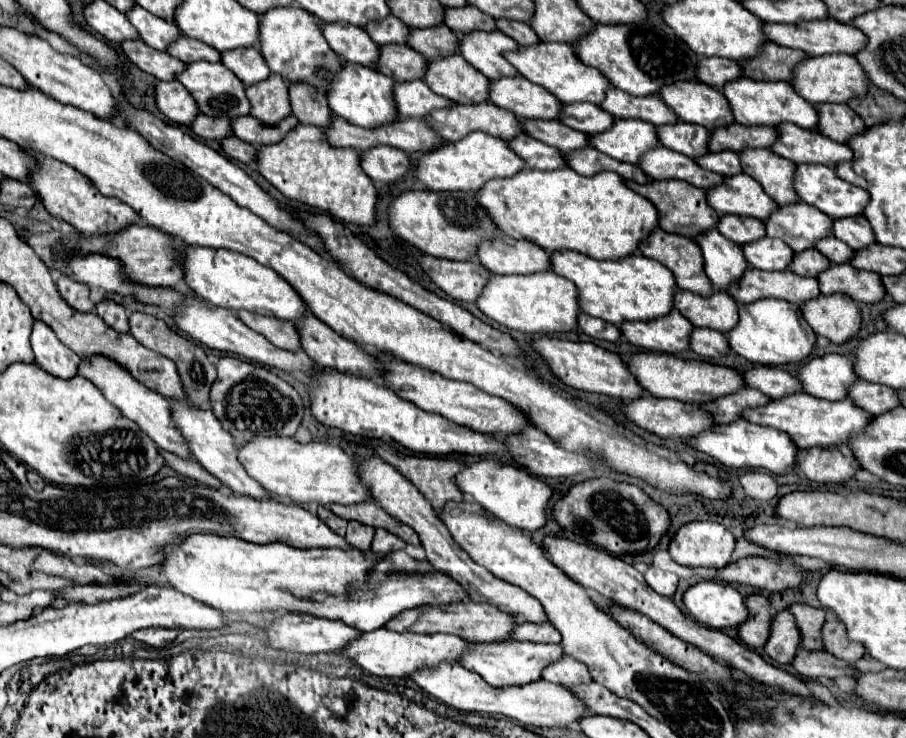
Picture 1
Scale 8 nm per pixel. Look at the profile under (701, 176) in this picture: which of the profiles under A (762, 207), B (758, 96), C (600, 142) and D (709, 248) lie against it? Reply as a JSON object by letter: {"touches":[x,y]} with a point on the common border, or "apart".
{"A":{"touches":[717,186]},"B":"apart","C":{"touches":[647,154]},"D":"apart"}

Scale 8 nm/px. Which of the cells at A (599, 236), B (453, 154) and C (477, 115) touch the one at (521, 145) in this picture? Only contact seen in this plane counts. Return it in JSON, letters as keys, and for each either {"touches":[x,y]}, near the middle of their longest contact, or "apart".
{"A":{"touches":[546,170]},"B":{"touches":[516,153]},"C":{"touches":[516,137]}}

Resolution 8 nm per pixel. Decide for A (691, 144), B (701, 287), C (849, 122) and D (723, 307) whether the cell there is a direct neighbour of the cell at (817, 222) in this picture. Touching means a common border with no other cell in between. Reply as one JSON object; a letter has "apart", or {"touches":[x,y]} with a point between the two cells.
{"A":"apart","B":"apart","C":"apart","D":"apart"}

